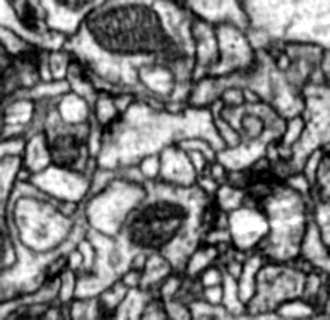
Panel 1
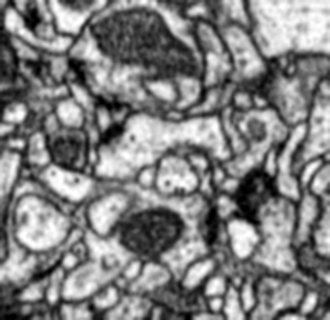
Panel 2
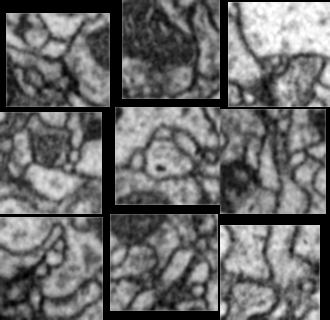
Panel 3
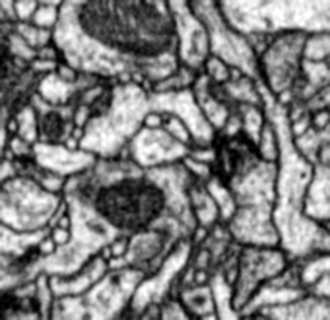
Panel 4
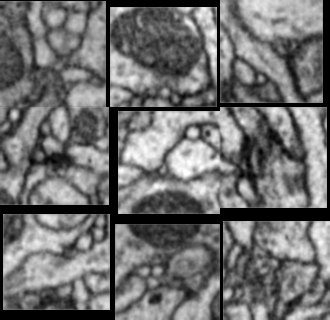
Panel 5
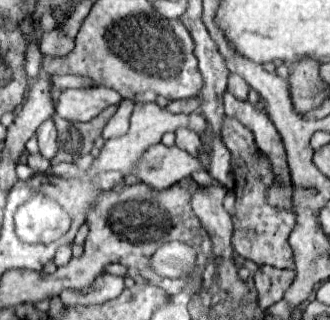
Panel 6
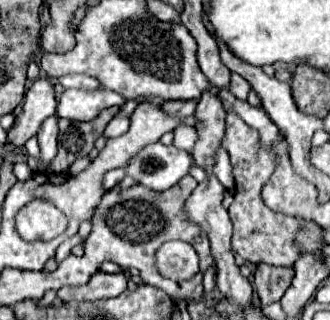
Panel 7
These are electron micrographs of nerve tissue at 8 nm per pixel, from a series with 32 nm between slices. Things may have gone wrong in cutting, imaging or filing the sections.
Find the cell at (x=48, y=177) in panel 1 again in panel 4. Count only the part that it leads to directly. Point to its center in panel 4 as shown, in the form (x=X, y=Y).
(x=55, y=158)

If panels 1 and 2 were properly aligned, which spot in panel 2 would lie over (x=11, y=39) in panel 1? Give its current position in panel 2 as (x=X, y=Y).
(x=17, y=45)

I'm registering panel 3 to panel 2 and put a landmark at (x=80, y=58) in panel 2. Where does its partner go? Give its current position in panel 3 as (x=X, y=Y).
(x=74, y=66)

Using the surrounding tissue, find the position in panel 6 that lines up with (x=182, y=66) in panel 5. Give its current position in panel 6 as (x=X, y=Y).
(x=171, y=70)

